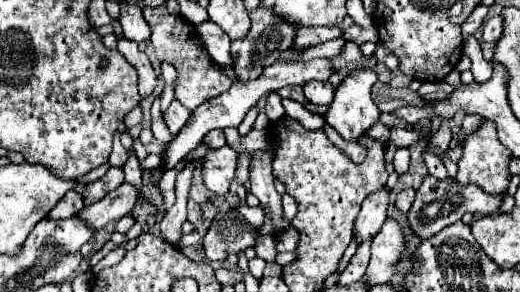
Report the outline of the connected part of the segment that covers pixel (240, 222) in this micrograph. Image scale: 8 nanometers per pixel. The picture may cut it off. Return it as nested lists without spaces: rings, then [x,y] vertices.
[[[236,208],[218,212],[212,220],[212,228],[204,236],[206,258],[212,262],[222,262],[230,254],[240,254],[248,246],[256,246],[256,230],[248,226],[250,224]]]

